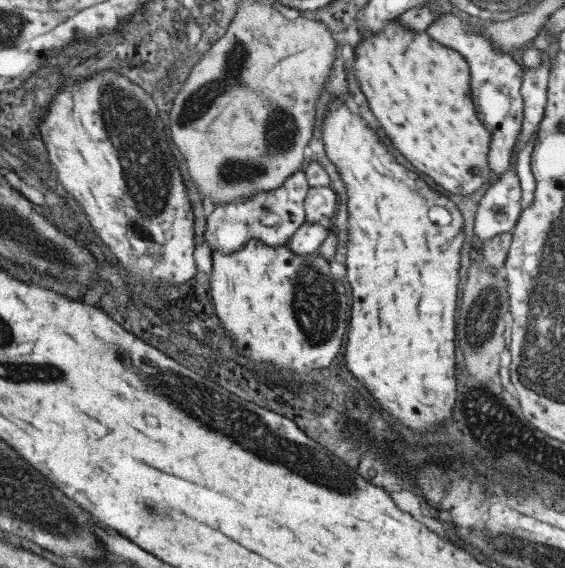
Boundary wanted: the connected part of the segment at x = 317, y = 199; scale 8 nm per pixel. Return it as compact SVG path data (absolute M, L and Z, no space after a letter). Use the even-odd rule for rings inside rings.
M310 188L304 198L304 224L320 224L328 228L330 218L336 216L336 192L330 188Z

